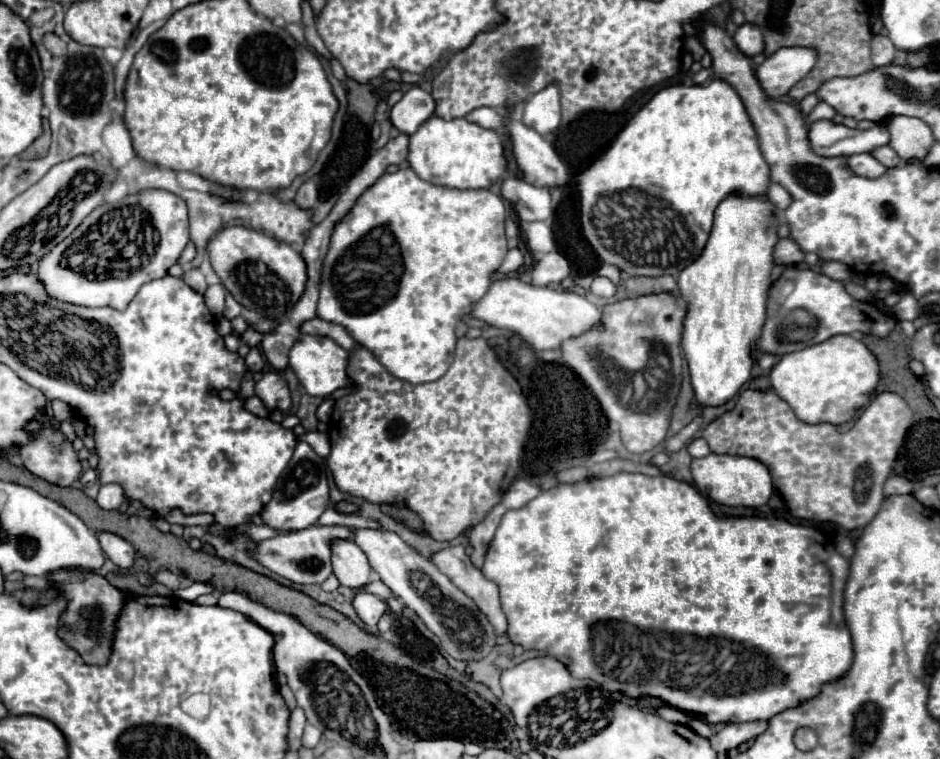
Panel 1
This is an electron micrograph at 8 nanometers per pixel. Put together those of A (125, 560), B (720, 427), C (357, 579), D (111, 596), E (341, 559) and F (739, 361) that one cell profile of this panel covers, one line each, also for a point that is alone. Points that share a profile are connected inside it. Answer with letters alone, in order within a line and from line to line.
A
B
C E
D
F

